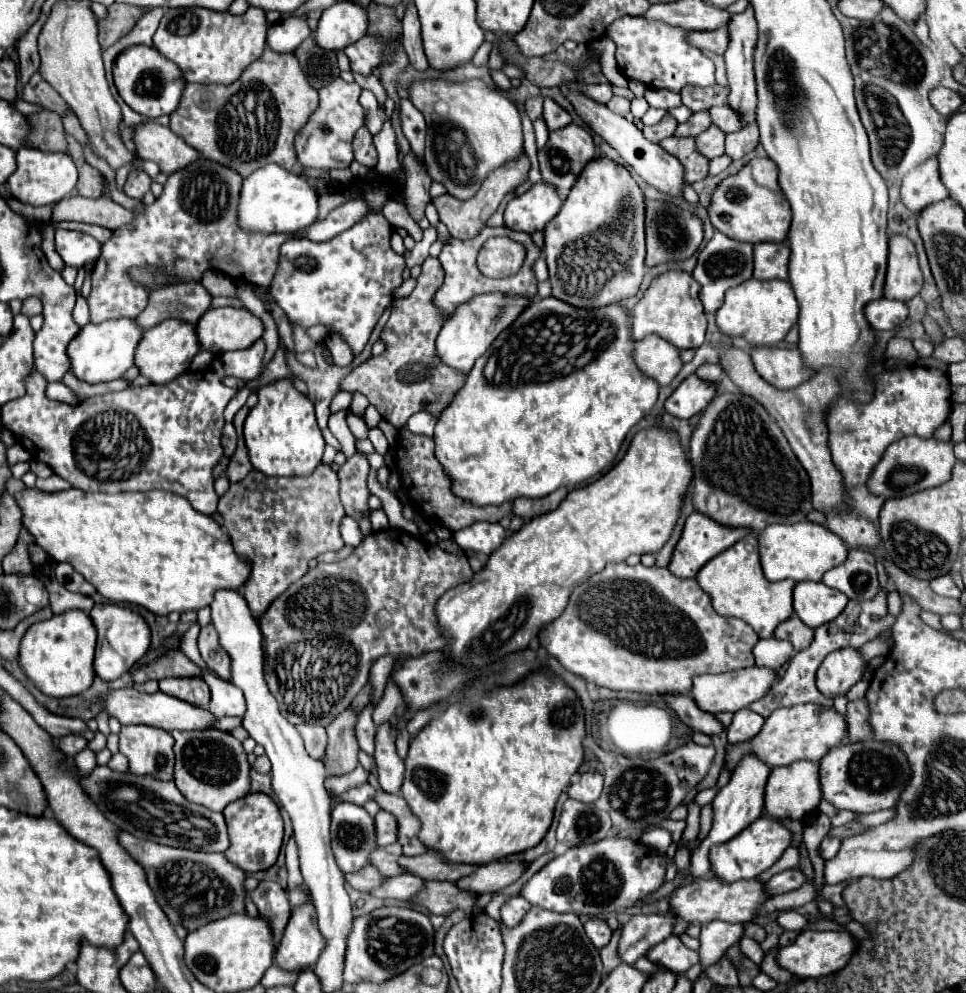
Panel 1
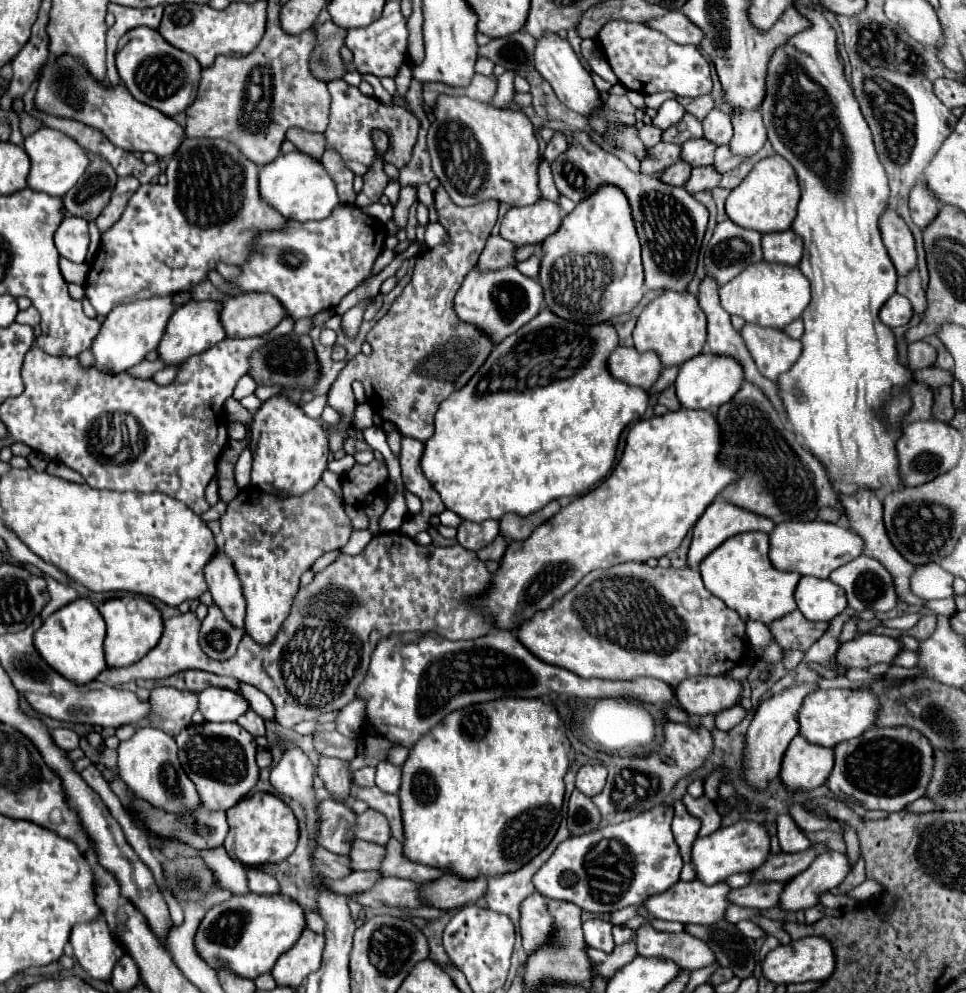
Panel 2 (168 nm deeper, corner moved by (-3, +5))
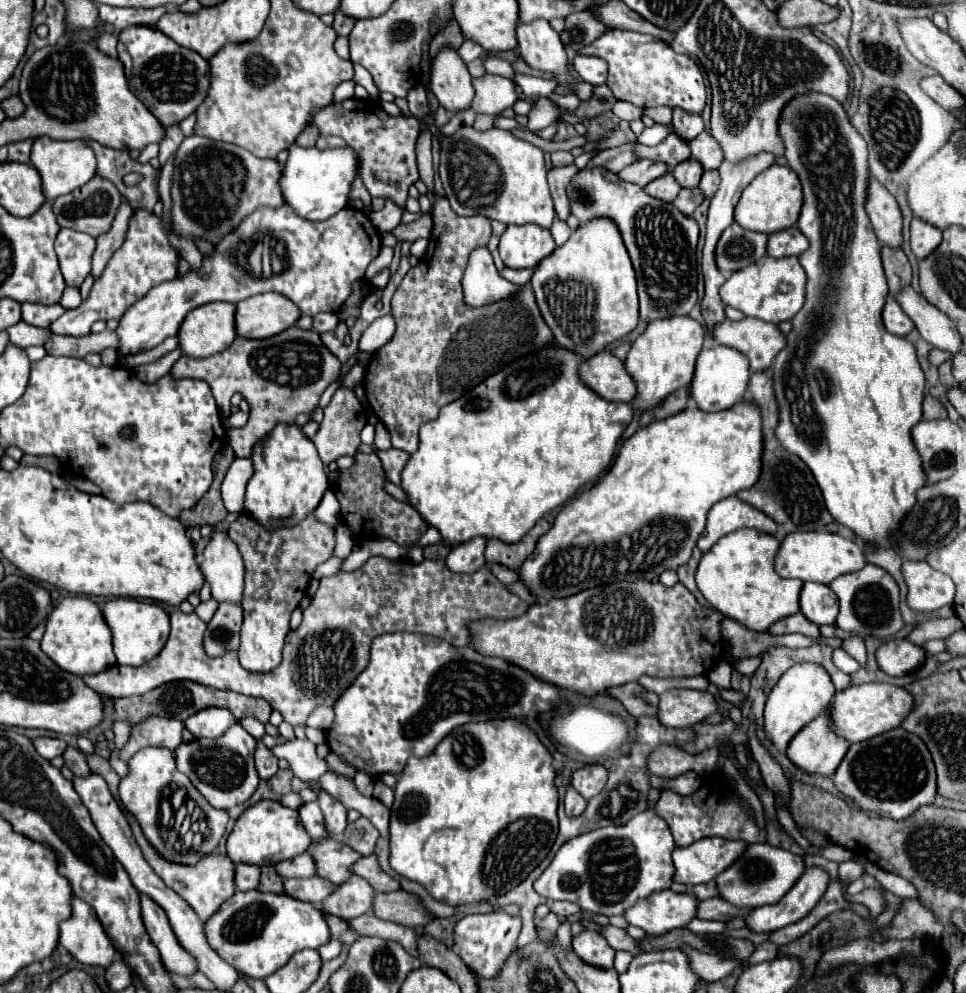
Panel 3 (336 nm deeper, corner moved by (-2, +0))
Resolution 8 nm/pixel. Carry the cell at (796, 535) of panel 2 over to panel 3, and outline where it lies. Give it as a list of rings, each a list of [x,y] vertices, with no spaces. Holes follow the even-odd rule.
[[[795,531],[783,537],[779,551],[775,555],[775,571],[781,577],[795,577],[801,581],[817,581],[817,583],[831,583],[839,575],[857,571],[865,565],[863,549],[847,537],[827,531]]]

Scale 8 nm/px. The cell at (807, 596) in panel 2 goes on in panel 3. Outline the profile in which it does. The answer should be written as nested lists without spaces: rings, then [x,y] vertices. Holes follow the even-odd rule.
[[[805,582],[801,589],[801,613],[815,625],[833,625],[839,613],[837,595],[823,583]]]

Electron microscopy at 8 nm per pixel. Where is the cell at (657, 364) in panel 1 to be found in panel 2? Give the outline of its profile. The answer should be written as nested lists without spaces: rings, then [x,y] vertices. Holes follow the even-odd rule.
[[[618,346],[608,356],[608,370],[616,380],[624,384],[650,390],[660,376],[662,364],[654,352],[640,354],[636,348]]]

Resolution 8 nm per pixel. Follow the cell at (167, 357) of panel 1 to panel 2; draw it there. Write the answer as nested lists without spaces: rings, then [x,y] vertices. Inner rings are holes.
[[[204,300],[204,302],[186,302],[182,304],[170,318],[166,334],[158,346],[160,352],[160,360],[164,360],[168,366],[178,366],[182,364],[186,358],[204,352],[206,348],[218,344],[220,340],[226,338],[226,332],[222,328],[220,322],[220,310],[222,310],[222,302],[214,302],[214,300]]]

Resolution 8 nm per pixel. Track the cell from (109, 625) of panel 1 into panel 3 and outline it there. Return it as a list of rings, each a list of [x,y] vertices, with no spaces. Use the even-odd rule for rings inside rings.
[[[111,599],[103,607],[103,617],[113,633],[113,651],[117,663],[121,665],[139,667],[151,661],[165,647],[165,641],[169,637],[169,615],[157,605],[139,603],[135,599]]]

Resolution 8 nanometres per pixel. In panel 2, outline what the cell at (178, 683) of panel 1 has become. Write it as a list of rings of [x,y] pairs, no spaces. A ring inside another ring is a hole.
[[[154,688],[148,702],[152,706],[152,712],[134,728],[152,726],[170,736],[178,736],[182,728],[190,726],[190,718],[198,708],[198,694],[180,692],[176,688]]]

